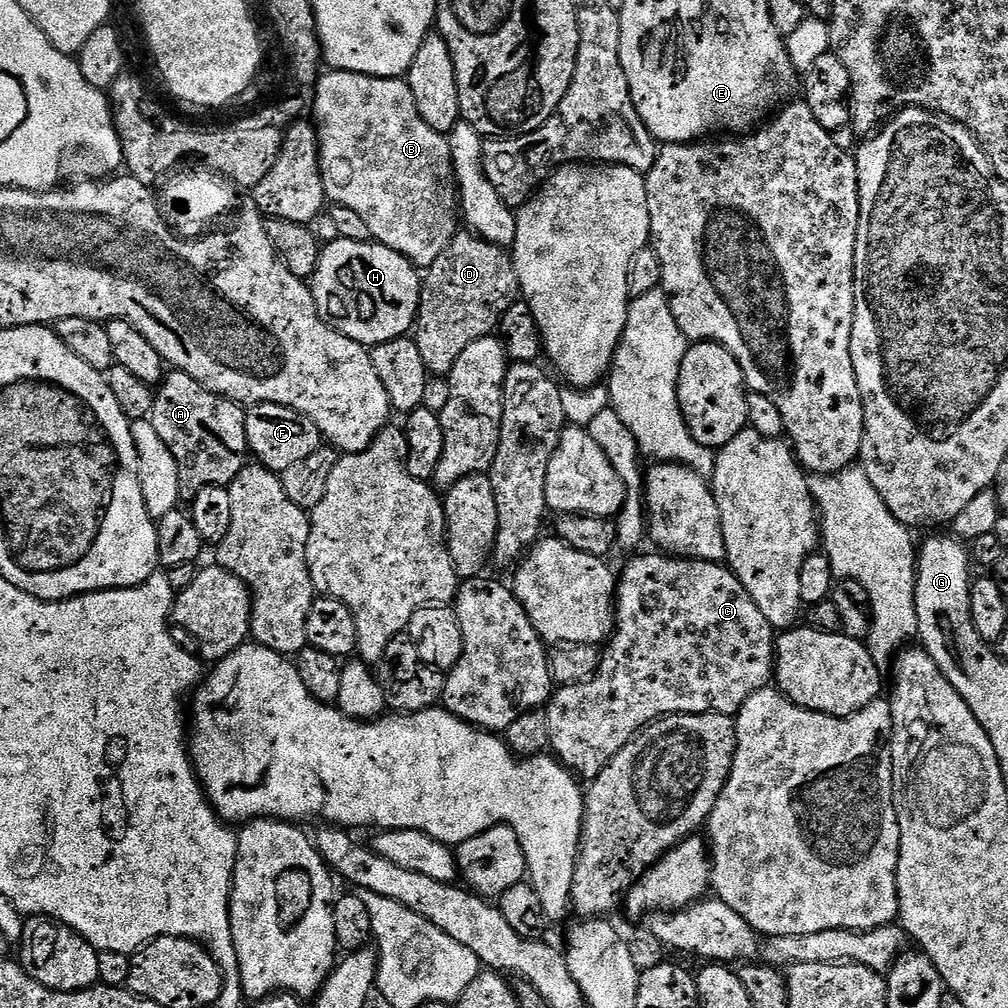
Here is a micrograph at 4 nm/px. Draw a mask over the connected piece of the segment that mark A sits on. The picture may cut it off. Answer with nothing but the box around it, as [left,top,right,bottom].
[151,371,249,502]

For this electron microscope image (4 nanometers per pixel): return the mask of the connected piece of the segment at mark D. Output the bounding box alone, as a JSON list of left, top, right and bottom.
[414,230,517,373]

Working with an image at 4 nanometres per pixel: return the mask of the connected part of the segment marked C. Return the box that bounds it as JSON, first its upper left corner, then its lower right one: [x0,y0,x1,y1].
[546,550,778,782]

